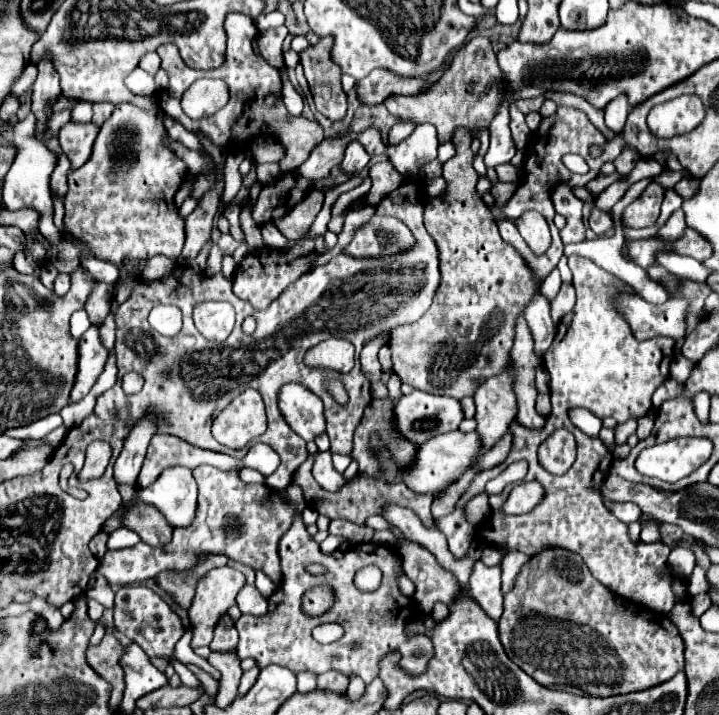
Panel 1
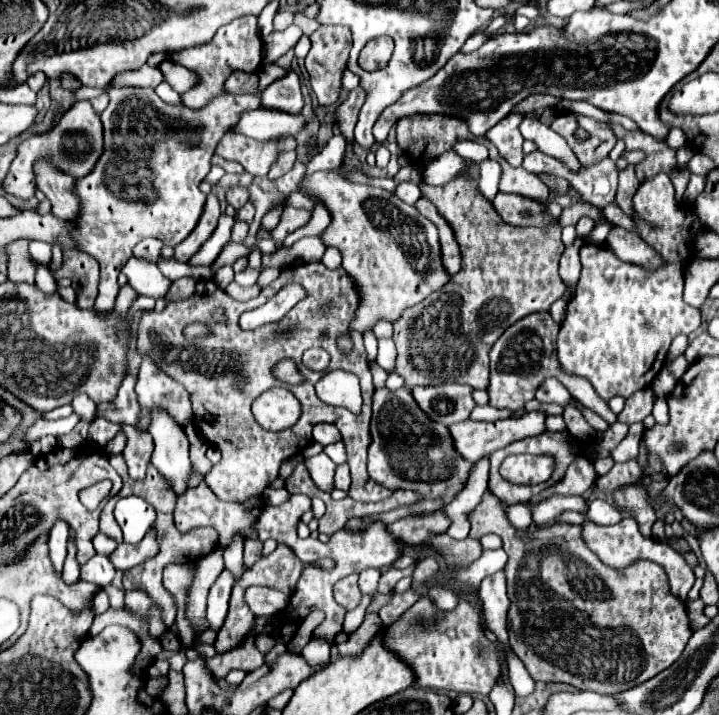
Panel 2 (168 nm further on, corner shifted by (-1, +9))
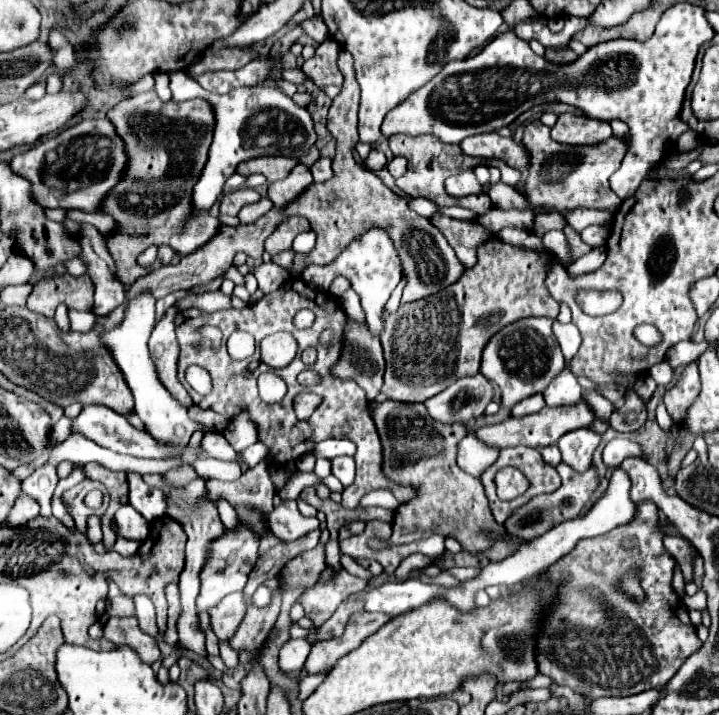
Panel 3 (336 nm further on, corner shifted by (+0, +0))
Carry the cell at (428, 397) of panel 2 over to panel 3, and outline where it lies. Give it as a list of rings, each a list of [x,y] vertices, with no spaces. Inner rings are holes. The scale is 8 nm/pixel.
[[[477,374],[475,378],[461,378],[461,382],[429,398],[425,402],[425,408],[437,422],[467,424],[485,412],[491,398],[493,390],[489,380],[483,374]]]

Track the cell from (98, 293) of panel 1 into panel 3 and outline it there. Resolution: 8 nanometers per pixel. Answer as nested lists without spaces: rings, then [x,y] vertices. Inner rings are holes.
[[[53,274],[39,278],[27,298],[27,308],[53,318],[55,308],[65,302],[67,308],[89,312],[93,308],[93,282],[87,274],[75,278],[71,274]]]

